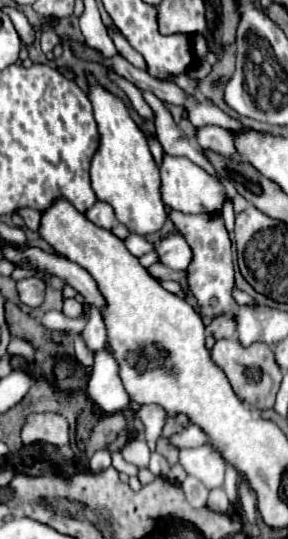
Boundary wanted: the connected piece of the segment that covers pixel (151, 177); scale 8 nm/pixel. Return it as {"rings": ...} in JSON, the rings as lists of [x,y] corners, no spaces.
{"rings":[[[90,72],[86,74],[86,82],[88,98],[94,104],[94,118],[100,132],[100,144],[90,166],[92,188],[98,200],[104,200],[114,208],[116,220],[122,222],[132,234],[154,234],[164,226],[168,214],[160,194],[158,166],[150,154],[148,140],[130,118],[122,98],[108,92]]]}

